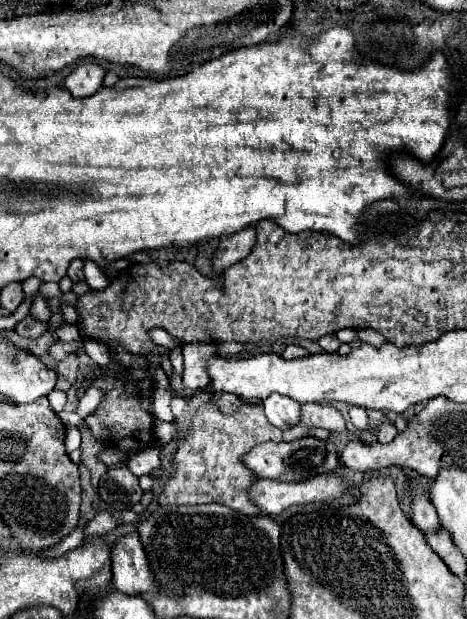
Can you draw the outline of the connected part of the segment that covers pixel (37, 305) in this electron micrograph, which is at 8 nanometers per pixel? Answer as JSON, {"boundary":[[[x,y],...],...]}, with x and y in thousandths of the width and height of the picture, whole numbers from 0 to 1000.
{"boundary":[[[81,478],[73,488],[69,488],[69,498],[64,498],[64,507],[77,514],[77,517],[103,517],[107,514],[107,494],[99,488],[99,481]]]}

